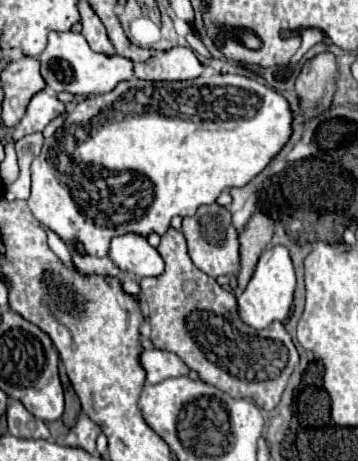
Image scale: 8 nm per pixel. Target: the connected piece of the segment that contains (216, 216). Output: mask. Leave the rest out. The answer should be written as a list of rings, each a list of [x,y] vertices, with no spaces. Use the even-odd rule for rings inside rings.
[[[206,205],[196,211],[192,217],[184,217],[182,233],[188,243],[188,253],[198,269],[208,273],[210,277],[232,275],[238,261],[238,235],[230,221],[230,211],[220,205]]]

